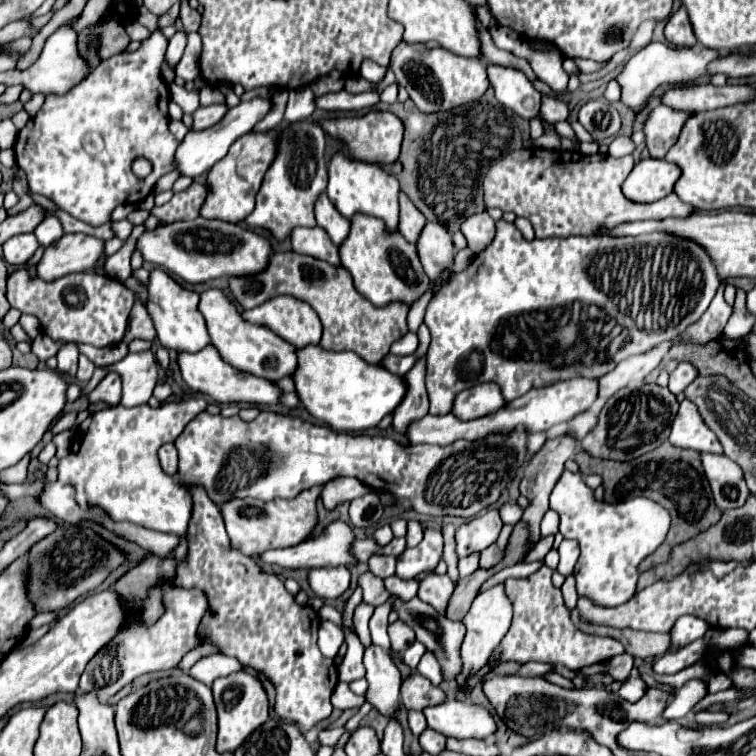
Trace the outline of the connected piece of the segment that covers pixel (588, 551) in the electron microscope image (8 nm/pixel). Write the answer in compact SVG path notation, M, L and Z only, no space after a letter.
M564 471L560 481L556 483L552 495L550 495L550 507L558 511L560 515L560 533L564 539L574 539L580 545L580 559L574 569L576 577L576 589L580 597L590 597L598 607L618 607L636 593L638 577L640 577L640 563L652 555L666 539L670 531L670 513L662 509L662 505L646 499L646 497L634 497L628 501L622 501L618 505L610 505L604 501L594 499L594 491L584 483L580 473Z

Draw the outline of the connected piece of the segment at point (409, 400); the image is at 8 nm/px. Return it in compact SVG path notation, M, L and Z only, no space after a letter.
M420 359L412 367L412 371L404 377L408 383L408 393L394 411L394 419L392 419L394 431L400 433L402 437L406 437L406 429L410 427L412 421L428 415L428 395L424 387L424 375L426 375L426 365L424 359Z

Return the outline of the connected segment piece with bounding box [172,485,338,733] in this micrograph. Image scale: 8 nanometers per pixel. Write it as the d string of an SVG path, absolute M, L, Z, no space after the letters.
M186 485L192 495L192 517L188 523L186 539L188 539L188 555L184 561L176 561L176 575L172 585L182 589L204 589L208 599L208 613L202 619L198 629L200 643L212 643L218 647L220 653L236 657L244 667L262 673L274 687L276 687L276 701L274 711L278 717L292 721L298 725L302 733L314 727L318 721L330 717L332 703L330 695L338 683L338 671L332 659L324 657L318 649L318 627L320 615L310 605L298 605L296 599L286 591L284 581L274 575L266 573L252 557L242 555L240 551L230 549L228 535L224 533L224 521L220 515L218 505L206 497L206 489L202 485Z

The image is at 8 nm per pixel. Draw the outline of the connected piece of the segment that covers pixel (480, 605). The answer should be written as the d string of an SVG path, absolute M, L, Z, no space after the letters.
M498 585L498 587L492 587L490 591L486 593L480 593L470 611L466 613L464 621L466 625L466 637L462 641L462 647L460 647L460 659L462 659L462 671L456 675L456 687L464 693L466 699L470 699L470 689L468 689L468 677L476 675L488 661L490 653L498 647L498 643L502 641L502 637L508 633L510 629L510 601L506 599L506 593L504 593L504 587Z

